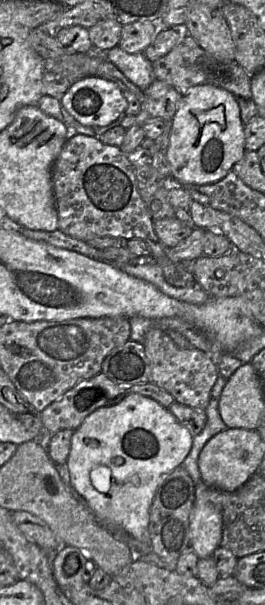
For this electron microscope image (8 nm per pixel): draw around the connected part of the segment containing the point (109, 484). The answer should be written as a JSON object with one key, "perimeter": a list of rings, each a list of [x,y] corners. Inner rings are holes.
{"perimeter":[[[127,394],[119,403],[113,406],[100,407],[89,414],[82,424],[74,431],[71,438],[70,453],[66,461],[69,471],[70,481],[75,490],[86,500],[87,505],[103,526],[119,526],[135,540],[142,544],[150,545],[148,532],[150,506],[152,504],[156,490],[166,475],[180,466],[188,455],[193,441],[193,435],[182,426],[175,416],[165,407],[155,400],[140,394]]]}

